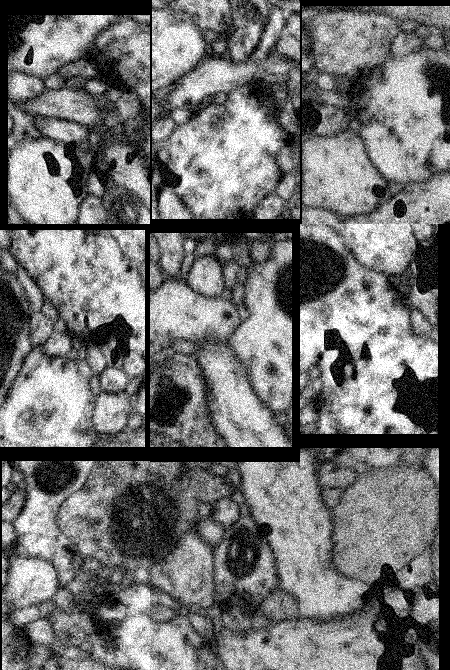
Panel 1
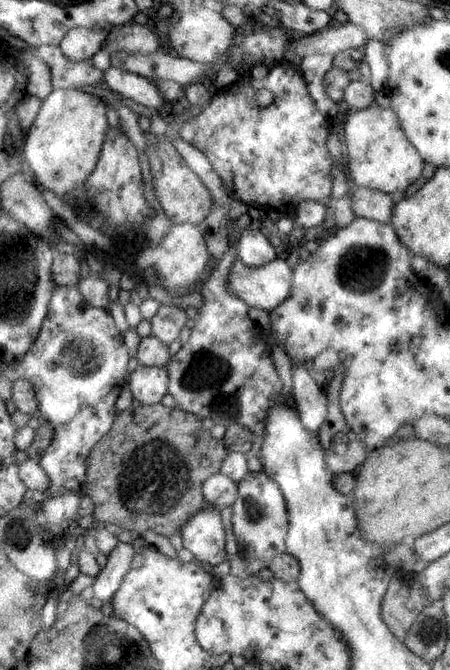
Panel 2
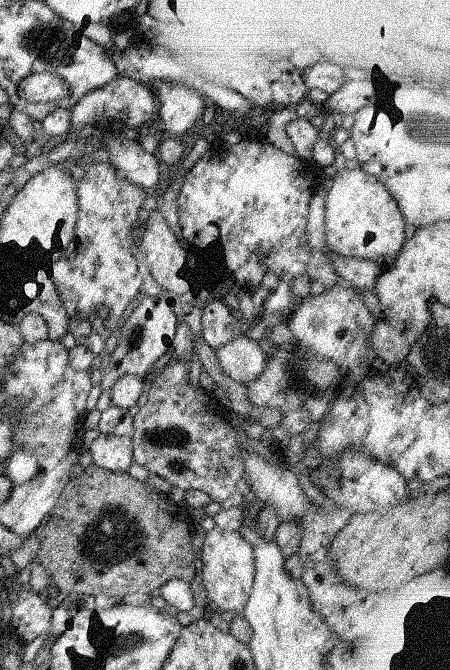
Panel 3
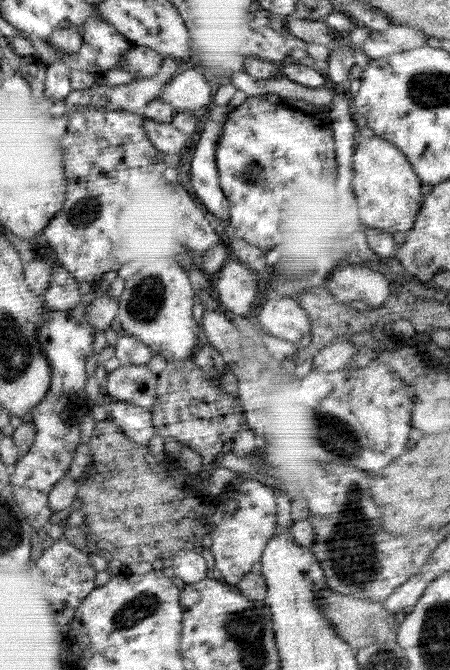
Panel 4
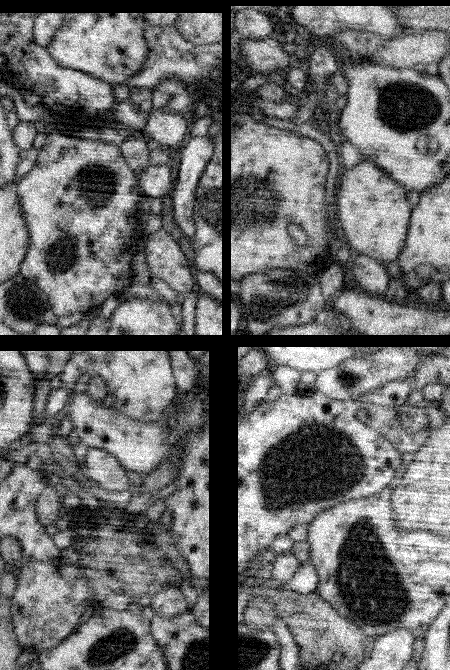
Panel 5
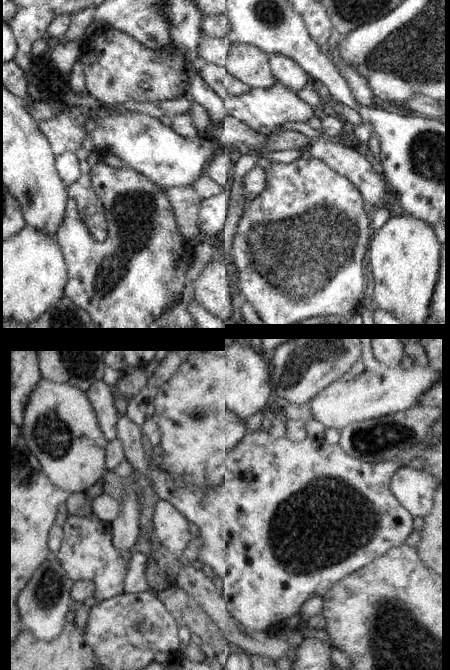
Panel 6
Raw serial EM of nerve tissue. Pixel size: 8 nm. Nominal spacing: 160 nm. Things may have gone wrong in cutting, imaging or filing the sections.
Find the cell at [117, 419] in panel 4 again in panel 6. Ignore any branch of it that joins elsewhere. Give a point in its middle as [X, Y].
[170, 526]

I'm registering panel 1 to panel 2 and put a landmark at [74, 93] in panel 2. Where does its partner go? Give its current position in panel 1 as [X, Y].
[28, 151]

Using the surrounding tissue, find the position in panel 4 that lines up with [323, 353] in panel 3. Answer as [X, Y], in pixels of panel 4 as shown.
[341, 310]

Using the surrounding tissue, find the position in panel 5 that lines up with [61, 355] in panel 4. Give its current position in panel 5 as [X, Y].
[32, 396]

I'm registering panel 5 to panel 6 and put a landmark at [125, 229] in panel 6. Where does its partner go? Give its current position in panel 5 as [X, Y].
[82, 205]

